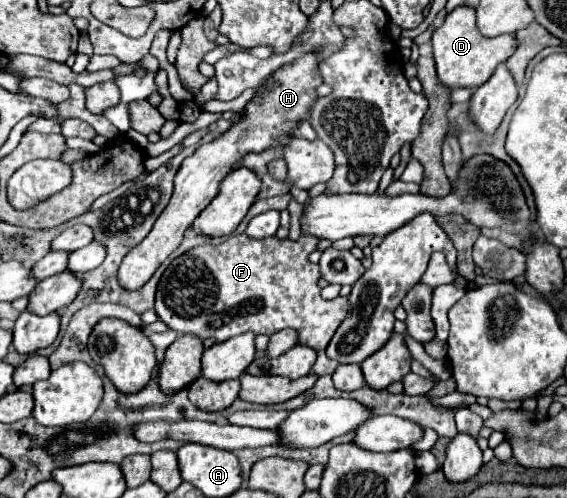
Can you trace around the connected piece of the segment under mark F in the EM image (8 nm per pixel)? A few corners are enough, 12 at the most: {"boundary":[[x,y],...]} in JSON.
{"boundary":[[231,235],[157,287],[169,329],[227,341],[295,329],[323,351],[349,303],[325,301],[319,237]]}

